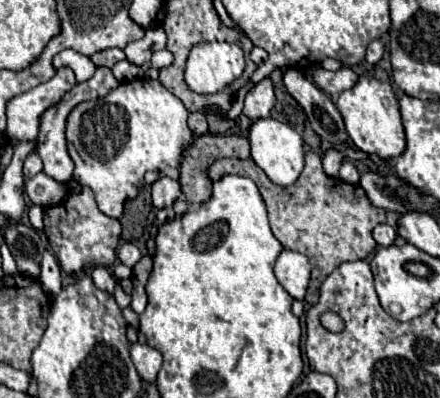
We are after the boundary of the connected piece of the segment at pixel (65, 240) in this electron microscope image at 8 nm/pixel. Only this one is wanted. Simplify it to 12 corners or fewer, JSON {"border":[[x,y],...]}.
{"border":[[93,191],[49,207],[45,235],[67,273],[115,261],[121,223]]}

